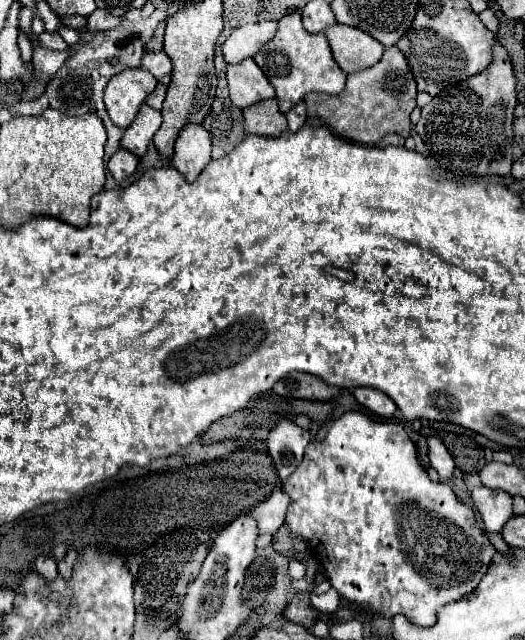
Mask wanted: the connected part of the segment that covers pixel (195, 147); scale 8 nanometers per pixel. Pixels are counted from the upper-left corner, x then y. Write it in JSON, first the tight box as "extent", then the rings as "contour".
{"extent":[171,125,211,183],"contour":[[[187,125],[175,141],[171,165],[185,177],[187,183],[193,183],[209,161],[211,161],[209,133],[201,125]]]}

